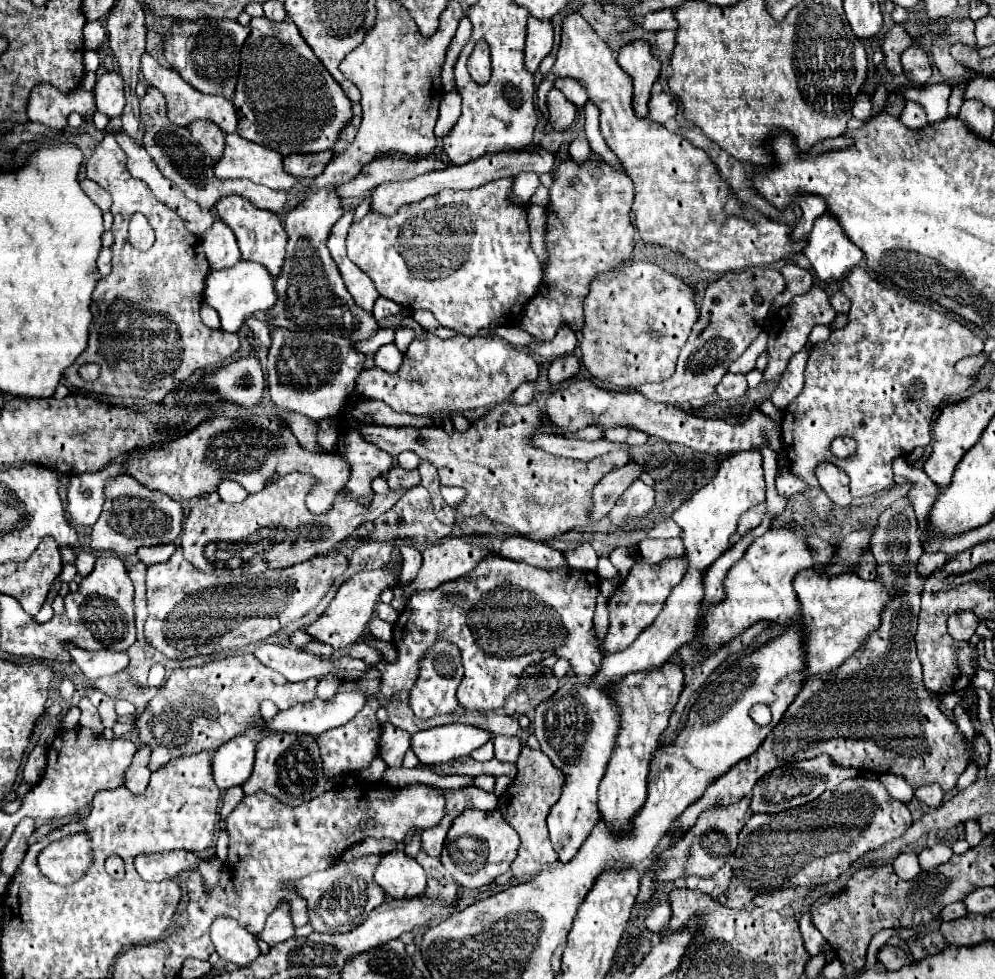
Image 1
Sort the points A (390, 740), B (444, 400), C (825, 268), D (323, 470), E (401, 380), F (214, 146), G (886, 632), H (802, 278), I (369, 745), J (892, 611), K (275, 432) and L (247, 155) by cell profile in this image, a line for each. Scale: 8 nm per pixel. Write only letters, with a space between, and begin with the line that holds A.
A
B E
C
D K
F
G J
H
I
L

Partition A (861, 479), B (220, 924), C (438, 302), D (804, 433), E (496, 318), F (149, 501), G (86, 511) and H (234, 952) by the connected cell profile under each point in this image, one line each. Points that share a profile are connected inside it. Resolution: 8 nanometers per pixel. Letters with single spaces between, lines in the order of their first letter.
A D
B H
C E
F
G

